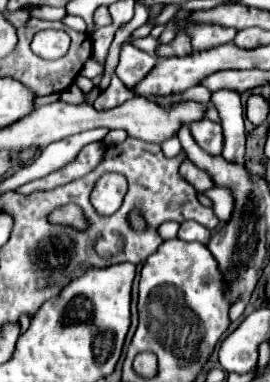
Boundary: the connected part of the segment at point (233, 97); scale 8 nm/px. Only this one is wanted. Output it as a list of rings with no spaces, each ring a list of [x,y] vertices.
[[[216,91],[212,93],[212,103],[220,113],[222,129],[224,129],[224,151],[222,157],[228,163],[246,165],[246,133],[244,133],[244,111],[240,105],[238,91]]]

